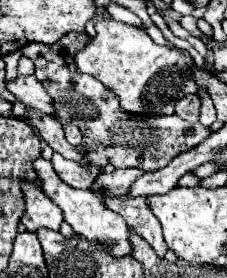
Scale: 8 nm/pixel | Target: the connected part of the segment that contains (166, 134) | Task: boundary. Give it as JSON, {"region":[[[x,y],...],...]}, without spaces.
{"region":[[[67,34],[53,46],[29,44],[21,48],[21,54],[35,64],[35,76],[49,90],[57,102],[57,120],[61,124],[73,122],[83,132],[85,154],[81,164],[105,168],[107,164],[115,168],[139,168],[143,172],[155,172],[165,168],[171,158],[179,156],[185,150],[201,144],[211,128],[205,128],[199,122],[185,122],[177,114],[173,116],[133,116],[121,114],[117,98],[101,86],[101,82],[89,78],[87,74],[77,74],[73,68],[73,54],[89,42],[87,34]]]}

